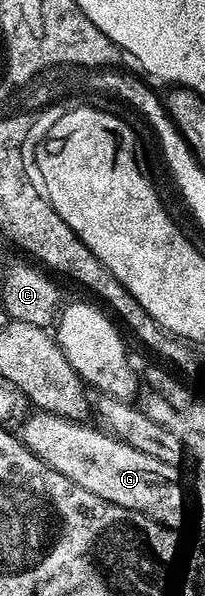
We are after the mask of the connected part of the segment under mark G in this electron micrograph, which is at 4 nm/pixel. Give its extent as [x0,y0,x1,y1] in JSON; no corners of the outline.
[19,411,185,526]

